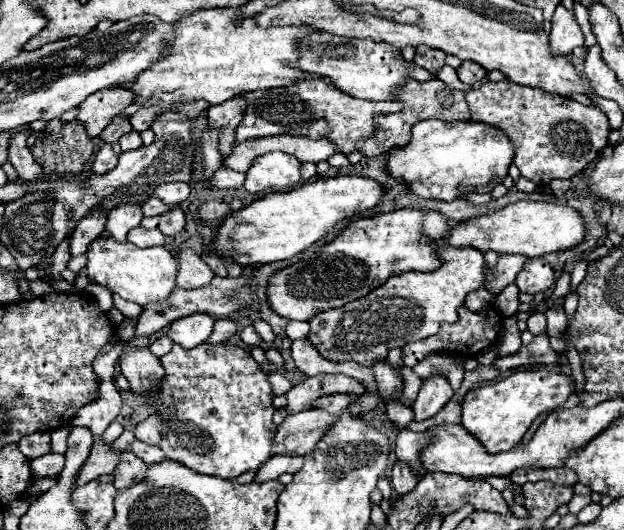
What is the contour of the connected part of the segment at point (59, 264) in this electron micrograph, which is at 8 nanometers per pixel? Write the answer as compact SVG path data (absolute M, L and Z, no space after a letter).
M68 235L68 237L56 247L56 251L54 251L54 255L52 255L52 271L48 271L48 273L54 275L54 271L56 271L56 273L64 271L70 259L72 259L72 255L70 255L70 235Z

